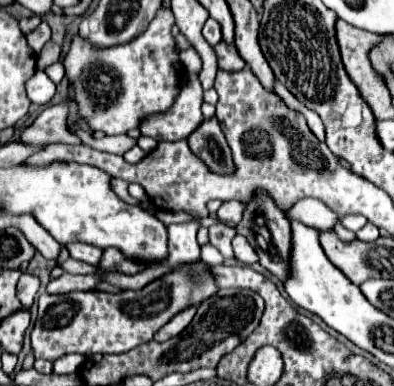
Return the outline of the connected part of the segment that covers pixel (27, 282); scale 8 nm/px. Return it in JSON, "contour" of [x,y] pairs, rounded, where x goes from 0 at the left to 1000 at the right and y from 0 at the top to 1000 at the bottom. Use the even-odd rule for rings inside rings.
{"contour":[[[61,707],[46,728],[46,769],[56,775],[56,790],[66,801],[76,801],[91,759],[102,749],[102,723],[91,712],[76,712],[76,707]]]}

